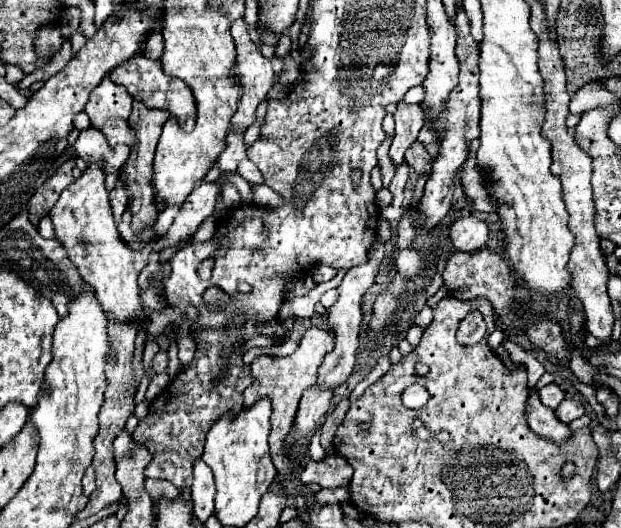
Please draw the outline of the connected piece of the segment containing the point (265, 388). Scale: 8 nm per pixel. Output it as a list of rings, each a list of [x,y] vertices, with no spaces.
[[[311,326],[303,338],[299,340],[299,346],[293,354],[279,358],[279,356],[257,356],[251,362],[251,378],[253,382],[245,388],[245,406],[251,406],[257,398],[269,396],[273,404],[273,414],[271,414],[271,454],[275,468],[281,476],[289,476],[293,472],[293,462],[291,458],[283,452],[283,440],[289,434],[289,428],[293,426],[293,418],[297,412],[297,402],[301,400],[303,392],[315,384],[317,378],[317,366],[321,364],[321,358],[325,352],[333,350],[333,332],[327,328]]]

